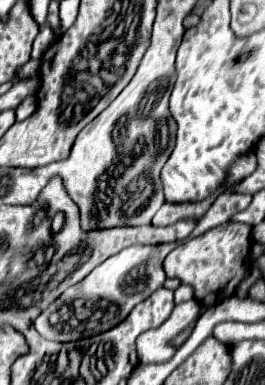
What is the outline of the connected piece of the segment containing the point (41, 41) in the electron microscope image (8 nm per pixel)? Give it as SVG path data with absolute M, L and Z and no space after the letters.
M43 24L43 26L39 28L39 34L37 34L35 42L33 42L33 52L31 52L31 56L33 56L33 58L41 58L51 44L53 44L53 30L51 30L47 24Z

